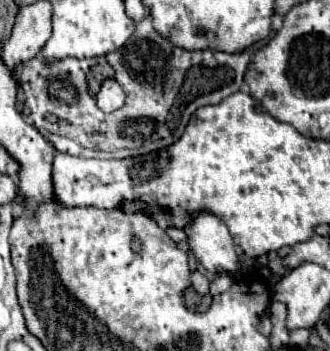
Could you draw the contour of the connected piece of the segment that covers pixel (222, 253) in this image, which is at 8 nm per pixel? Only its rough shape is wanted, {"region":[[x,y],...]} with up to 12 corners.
{"region":[[193,212],[183,230],[209,272],[239,268],[229,228],[213,212]]}

